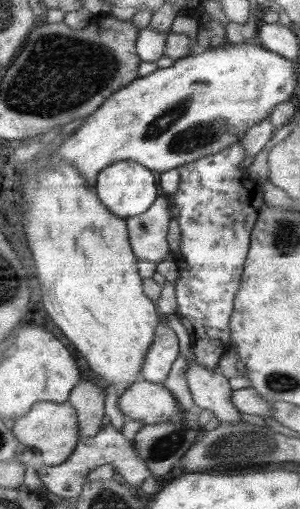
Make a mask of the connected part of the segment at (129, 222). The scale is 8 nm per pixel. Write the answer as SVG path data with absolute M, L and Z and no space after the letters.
M160 189L147 212L125 219L128 240L138 260L157 264L168 258L171 252L167 242L171 205L170 197Z

